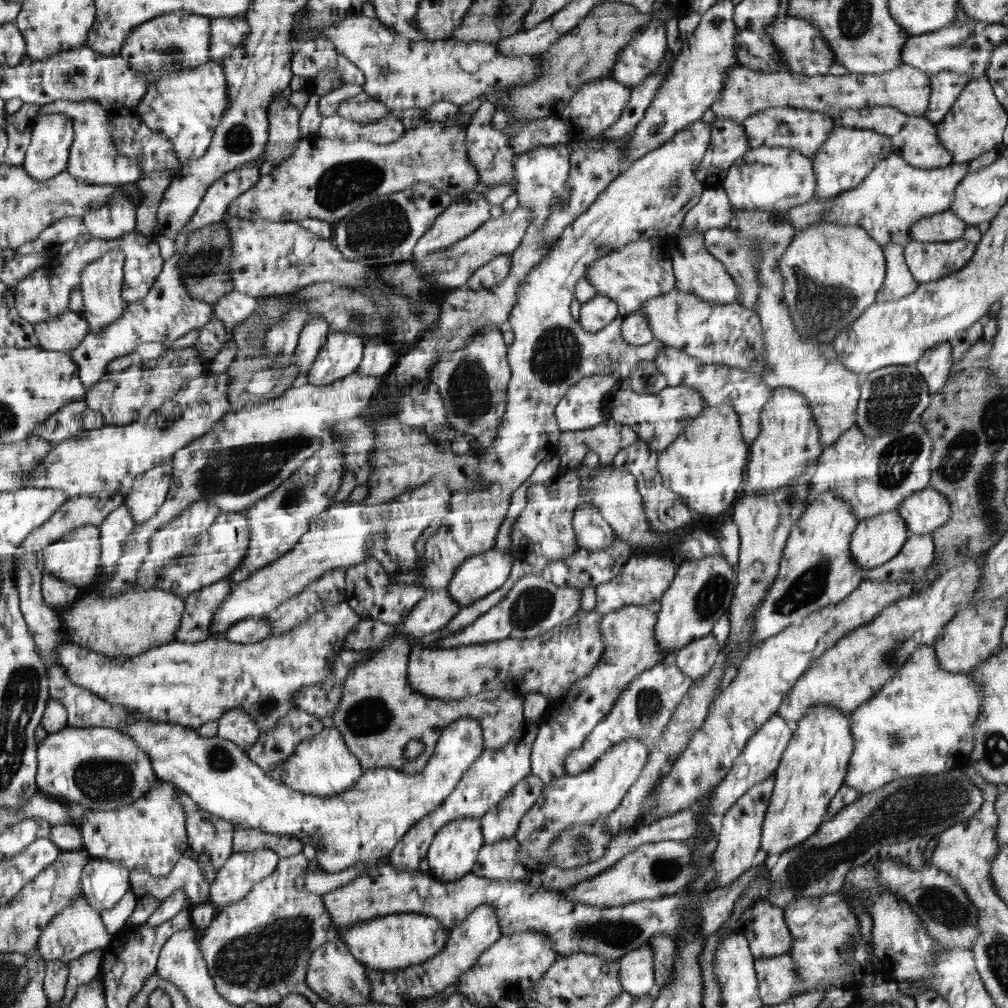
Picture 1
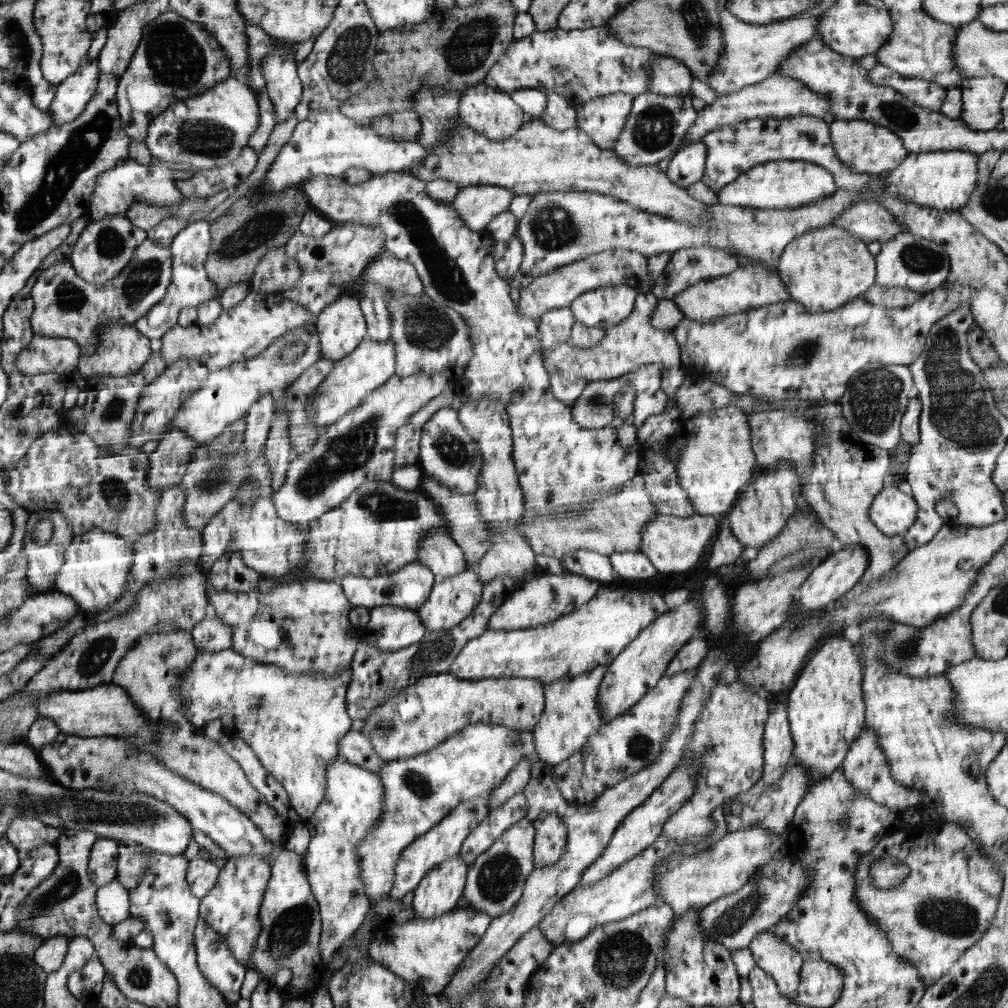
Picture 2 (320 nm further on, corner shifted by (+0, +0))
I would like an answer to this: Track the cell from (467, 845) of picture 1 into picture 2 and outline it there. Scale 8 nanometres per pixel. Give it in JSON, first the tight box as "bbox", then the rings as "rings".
{"bbox":[409,854,468,920],"rings":[[[457,854],[430,870],[409,898],[416,919],[428,920],[452,911],[463,896],[468,868]]]}

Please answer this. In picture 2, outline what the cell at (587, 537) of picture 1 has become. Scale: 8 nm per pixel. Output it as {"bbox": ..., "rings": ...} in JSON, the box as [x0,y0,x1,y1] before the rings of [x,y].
{"bbox":[609,551,657,581],"rings":[[[640,551],[614,553],[609,559],[613,562],[614,570],[623,579],[648,581],[657,573],[648,557]]]}

